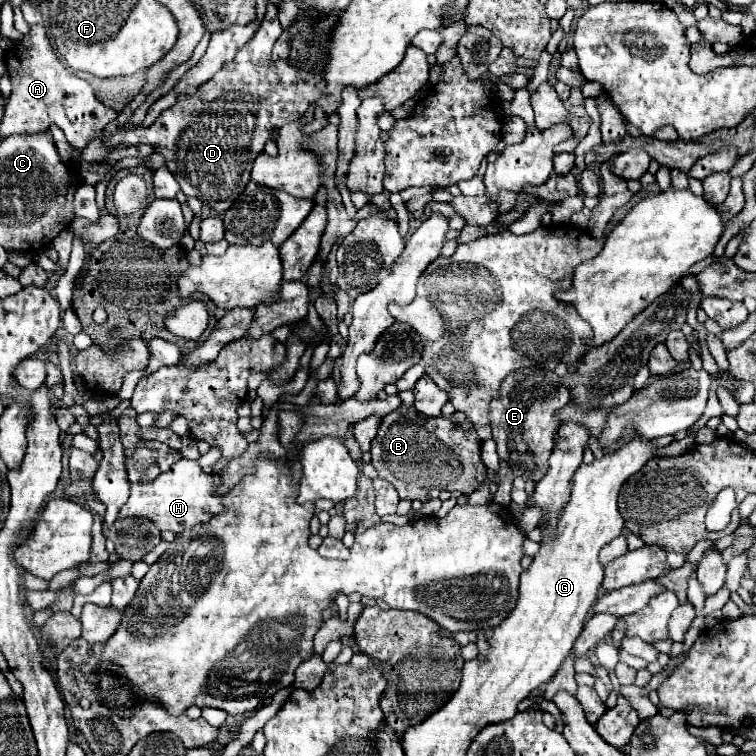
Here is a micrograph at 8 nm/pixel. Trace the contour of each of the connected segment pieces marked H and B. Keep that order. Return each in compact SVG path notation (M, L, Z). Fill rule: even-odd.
M182 458L168 472L162 472L152 482L132 484L130 498L122 506L120 518L144 516L148 520L154 520L154 524L160 530L172 530L172 532L180 534L202 522L208 522L212 516L216 516L218 512L224 510L224 506L222 506L224 496L218 492L220 484L222 484L222 478L218 474L206 474L206 472L202 472L198 462Z
M400 406L388 416L384 416L378 436L372 440L372 466L376 468L378 476L390 482L402 500L420 500L428 502L434 494L436 496L446 490L462 490L464 496L478 490L486 482L486 466L480 458L480 440L474 432L474 426L464 420L454 424L450 418L438 416L428 418L416 412L414 406ZM428 460L428 462L420 462Z

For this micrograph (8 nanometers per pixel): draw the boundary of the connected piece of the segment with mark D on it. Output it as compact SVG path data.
M268 2L266 6L266 16L256 30L254 38L238 50L234 60L226 62L222 70L212 78L206 80L204 84L198 86L198 90L192 96L178 96L176 104L168 110L164 110L156 122L148 128L136 128L134 132L116 132L112 140L104 140L104 144L154 144L156 152L164 156L166 168L176 176L182 192L186 196L196 196L202 204L204 210L210 210L212 214L222 214L226 212L234 200L242 194L246 184L250 182L250 172L256 156L264 150L264 144L272 140L272 136L282 128L286 122L296 122L304 116L308 110L310 102L316 102L322 98L326 86L320 76L310 76L304 72L298 72L296 68L290 68L286 60L272 60L272 46L280 38L282 28L278 22L278 10L274 2Z

